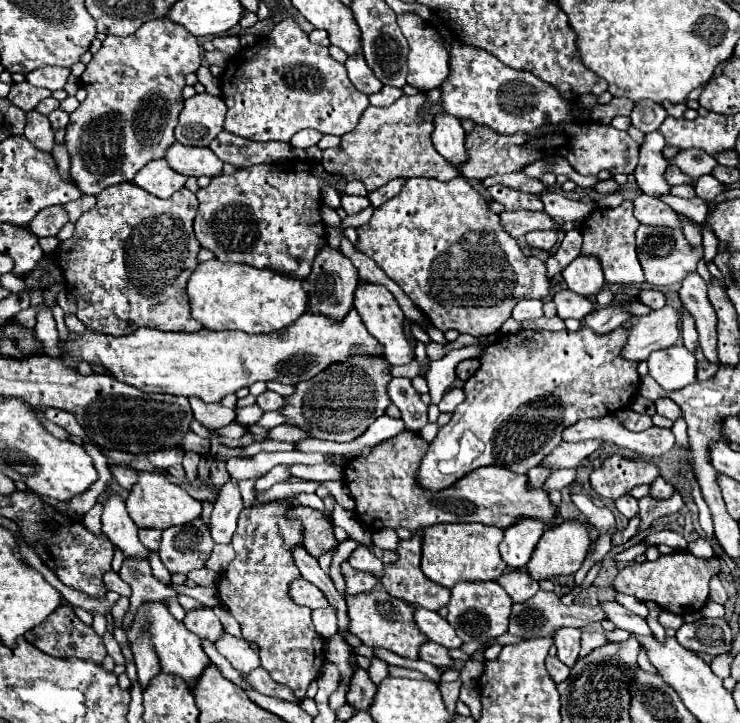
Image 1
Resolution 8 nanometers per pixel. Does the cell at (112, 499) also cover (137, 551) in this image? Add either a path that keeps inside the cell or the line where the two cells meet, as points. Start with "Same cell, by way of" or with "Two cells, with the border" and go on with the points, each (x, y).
Same cell, by way of (128, 528)

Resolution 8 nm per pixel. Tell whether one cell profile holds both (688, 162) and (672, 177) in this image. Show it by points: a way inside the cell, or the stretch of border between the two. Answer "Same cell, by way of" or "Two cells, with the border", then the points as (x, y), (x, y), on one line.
Two cells, with the border (670, 166), (677, 166), (677, 168), (681, 169), (681, 172), (684, 172), (696, 181)

